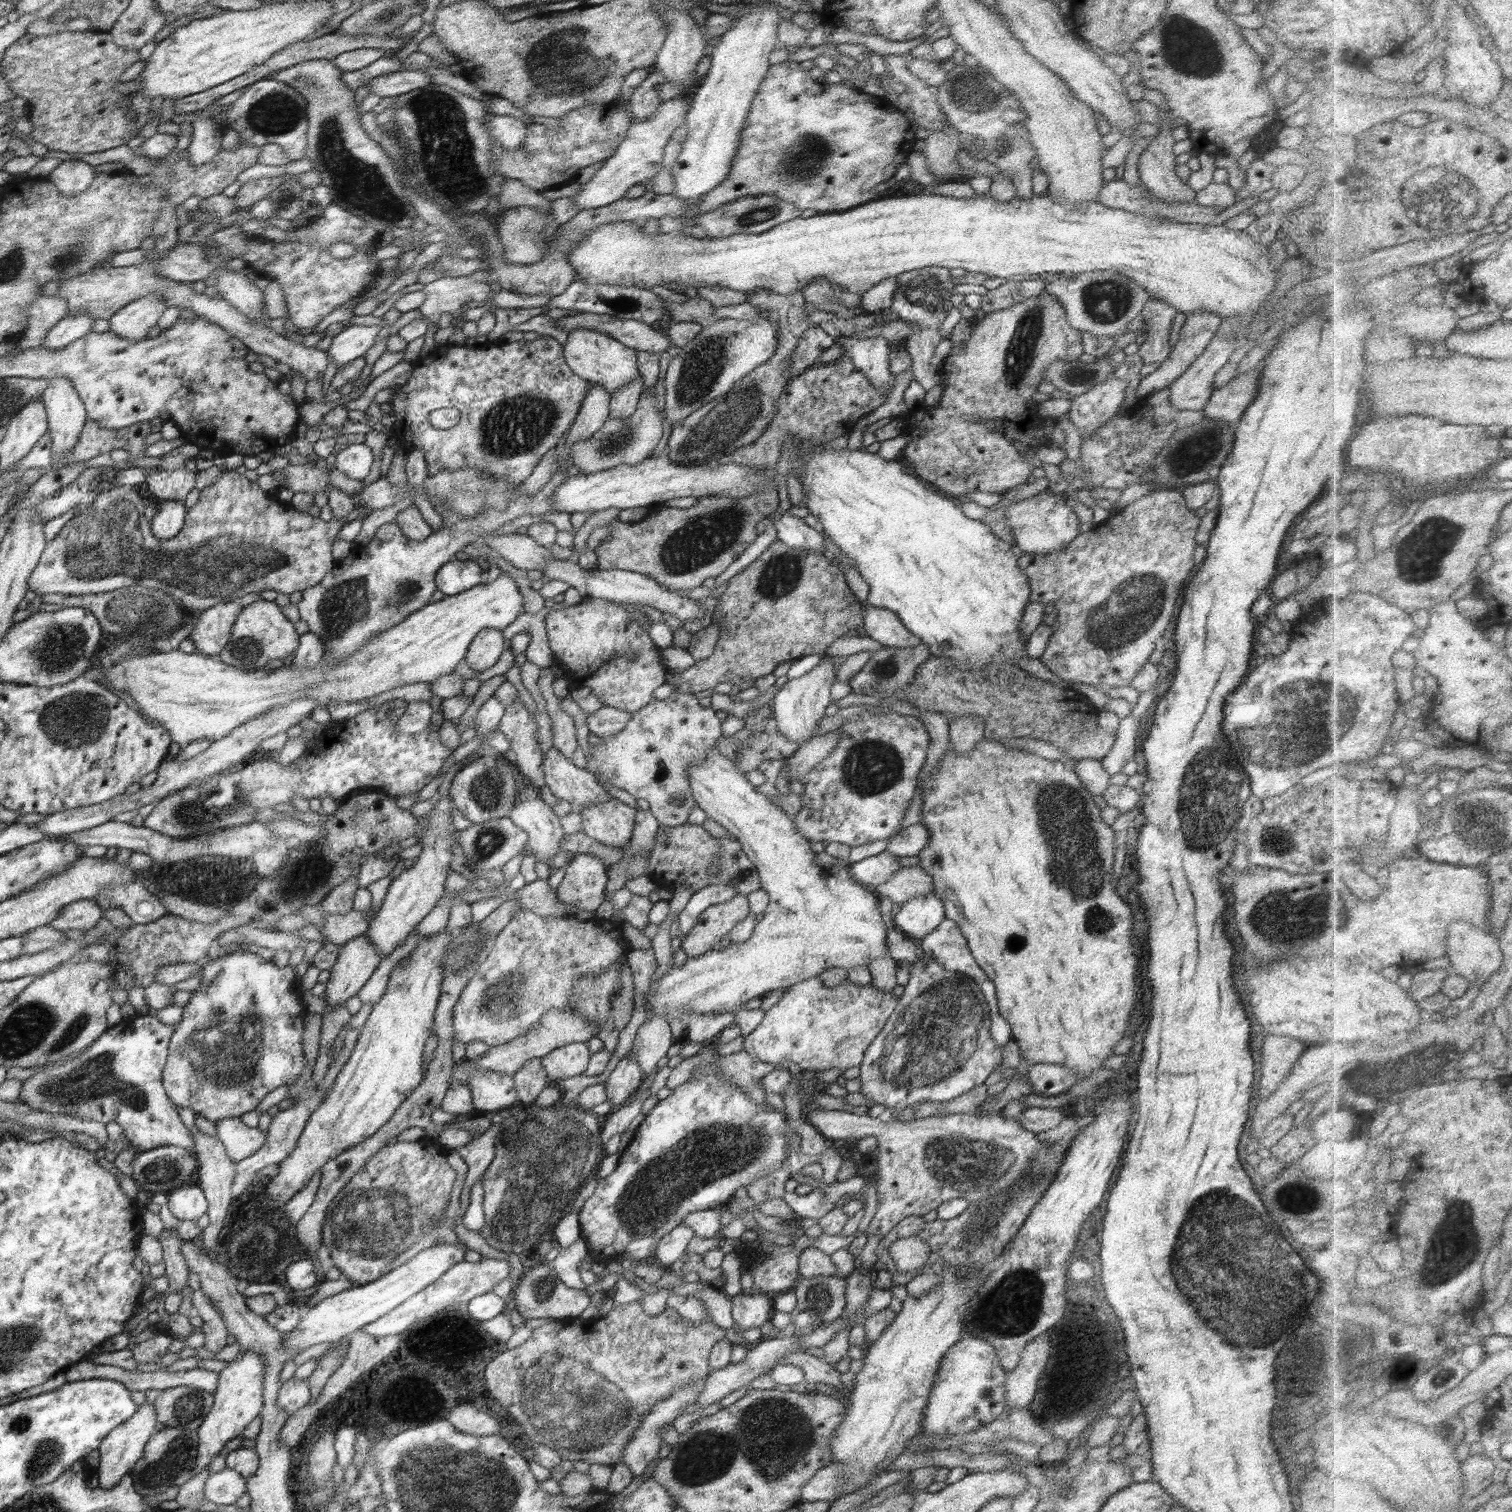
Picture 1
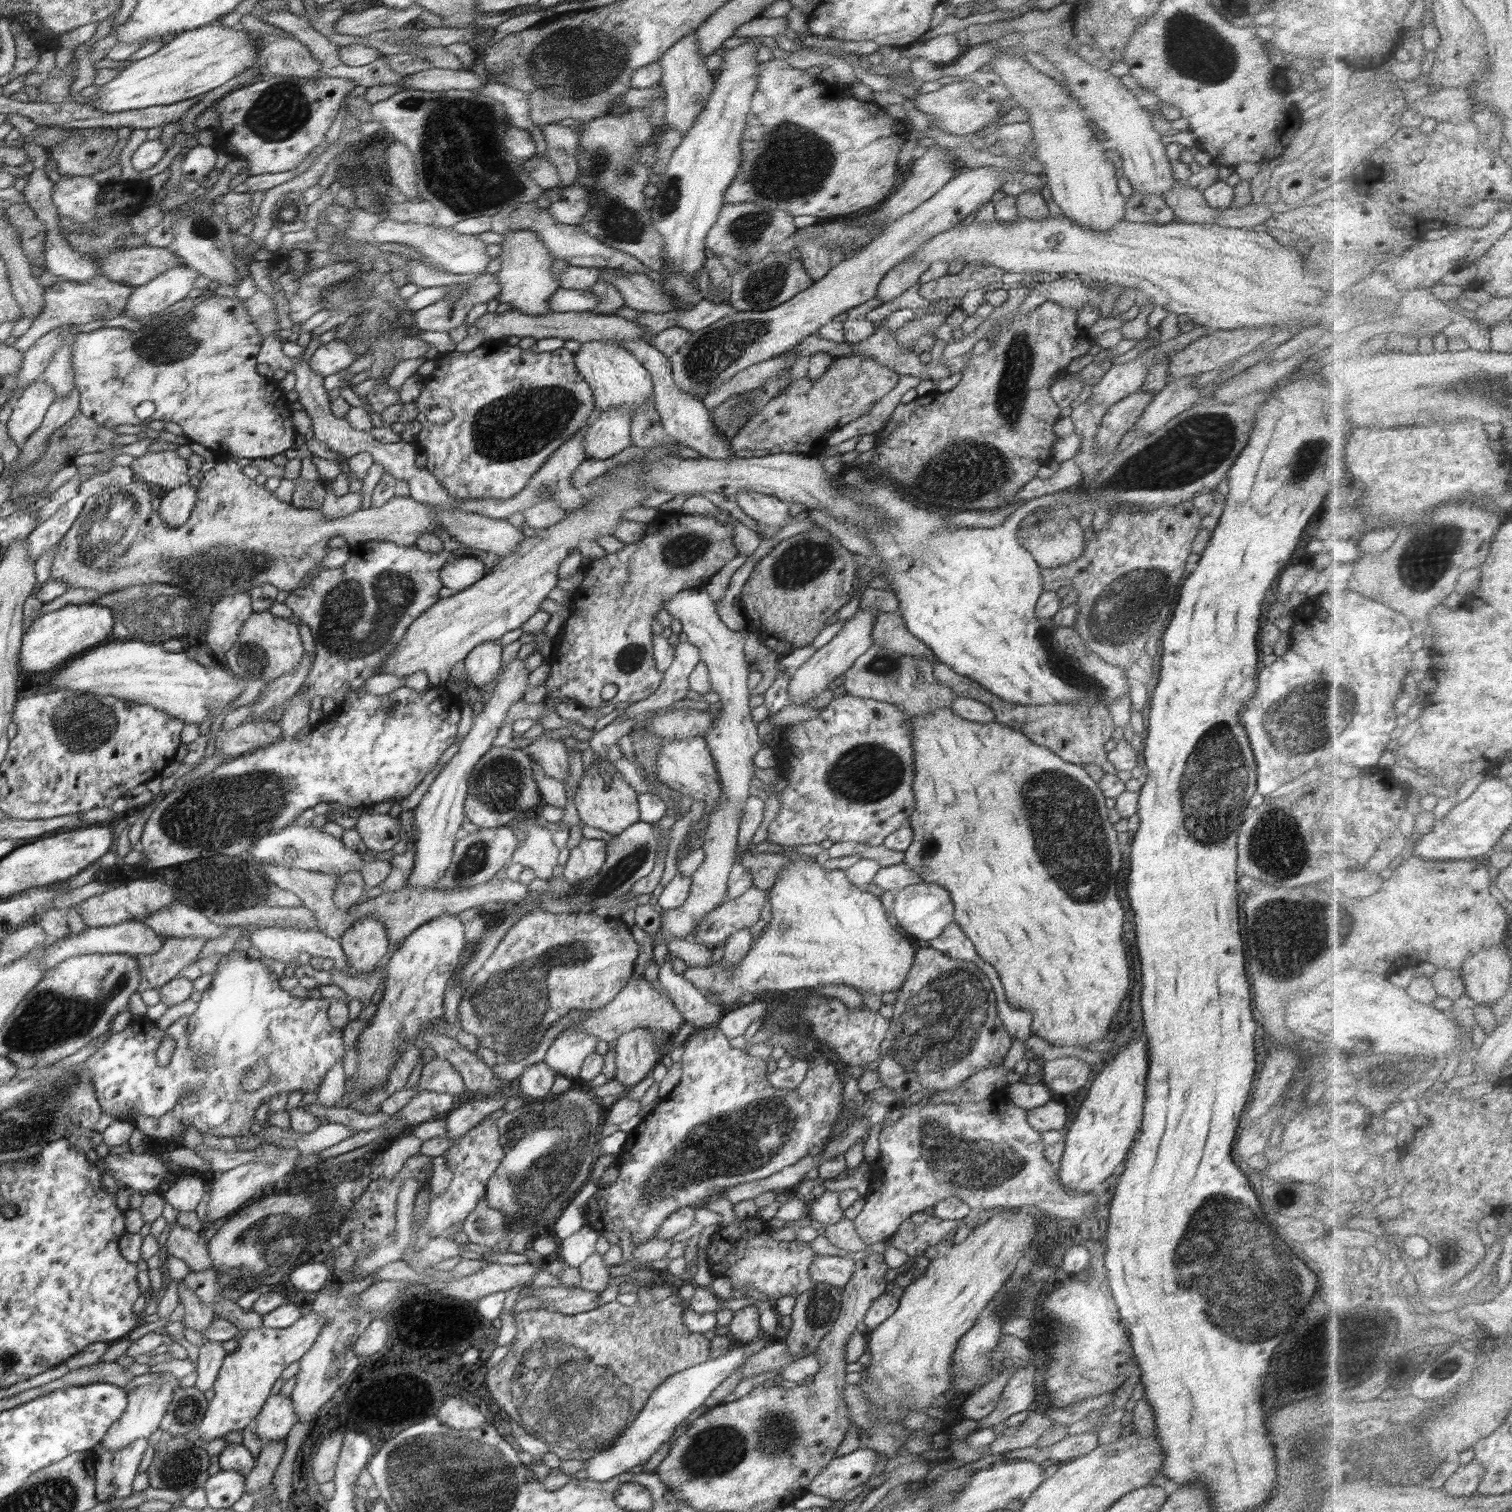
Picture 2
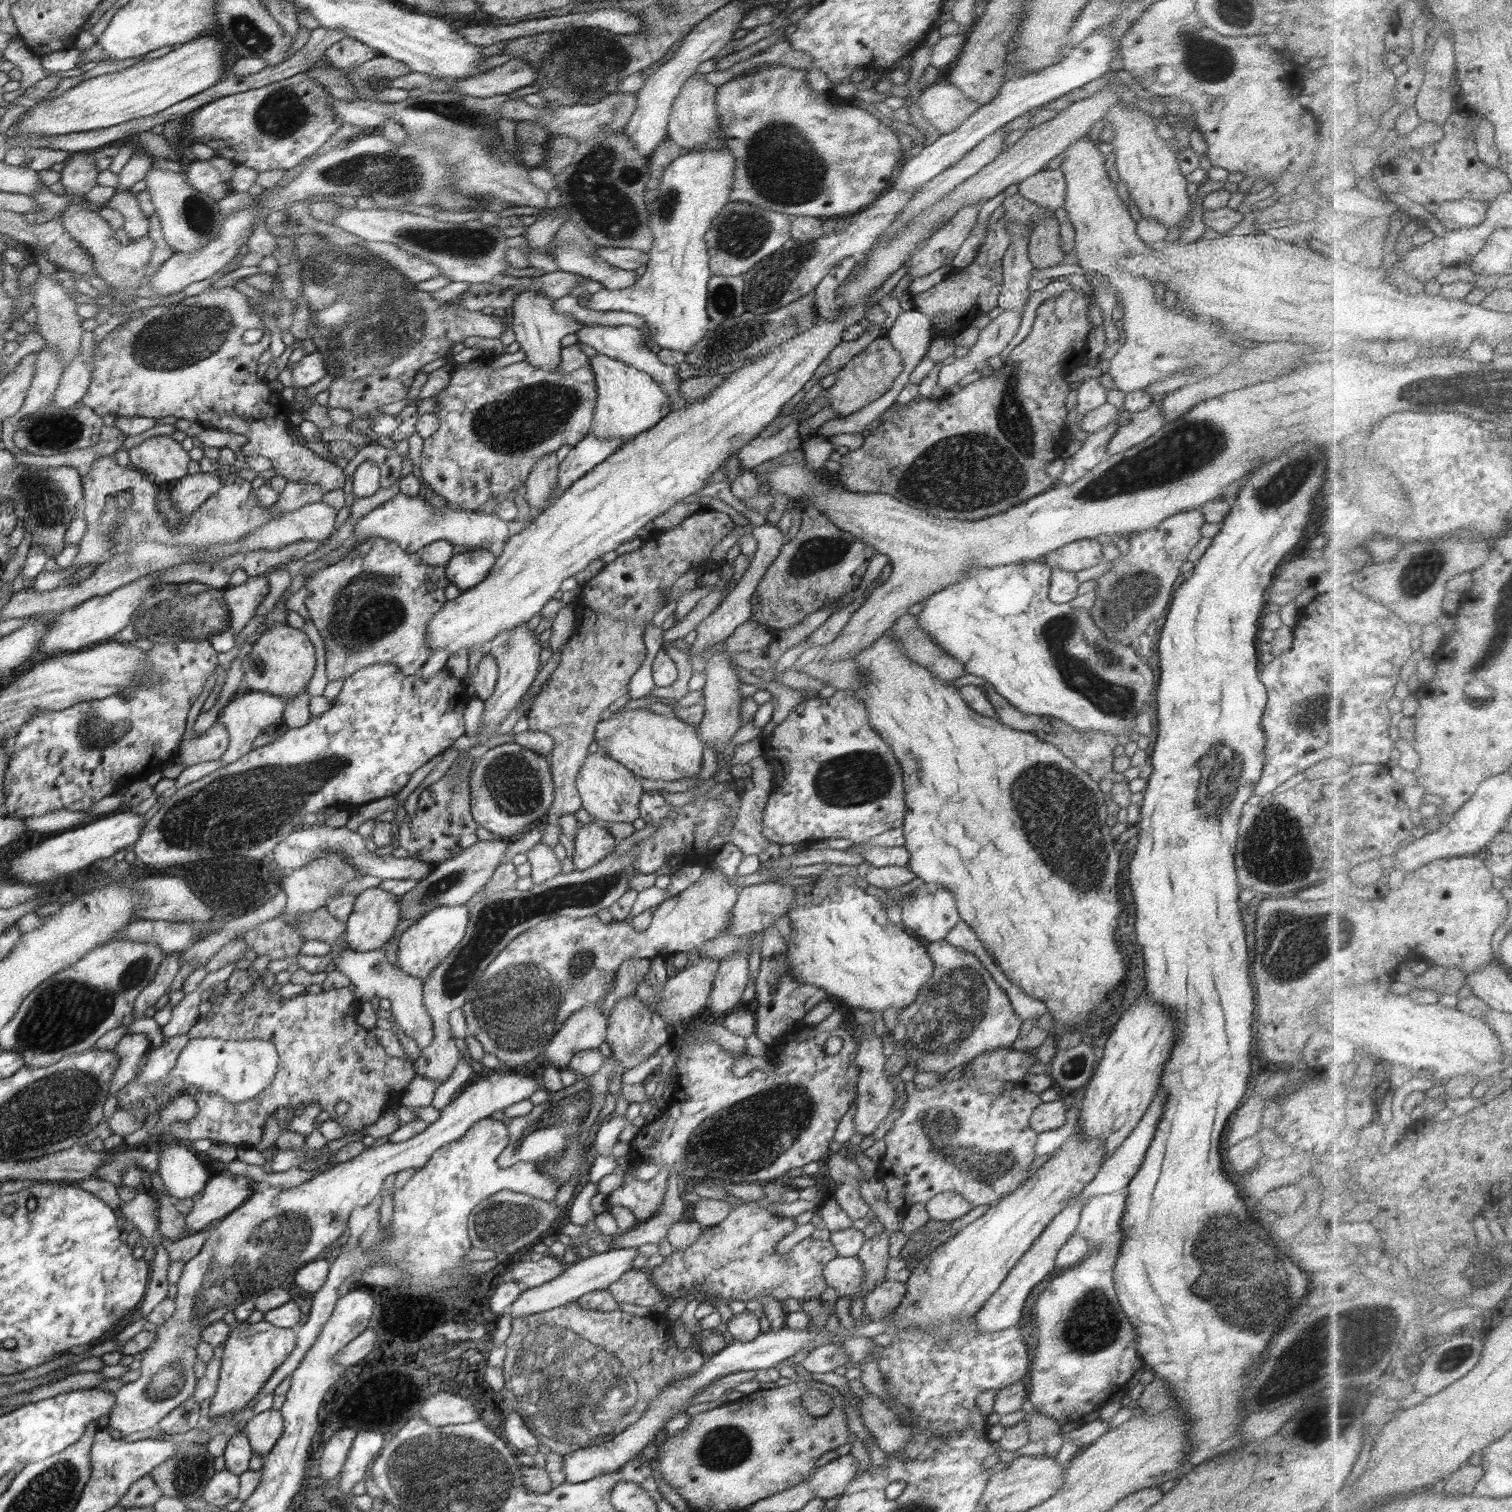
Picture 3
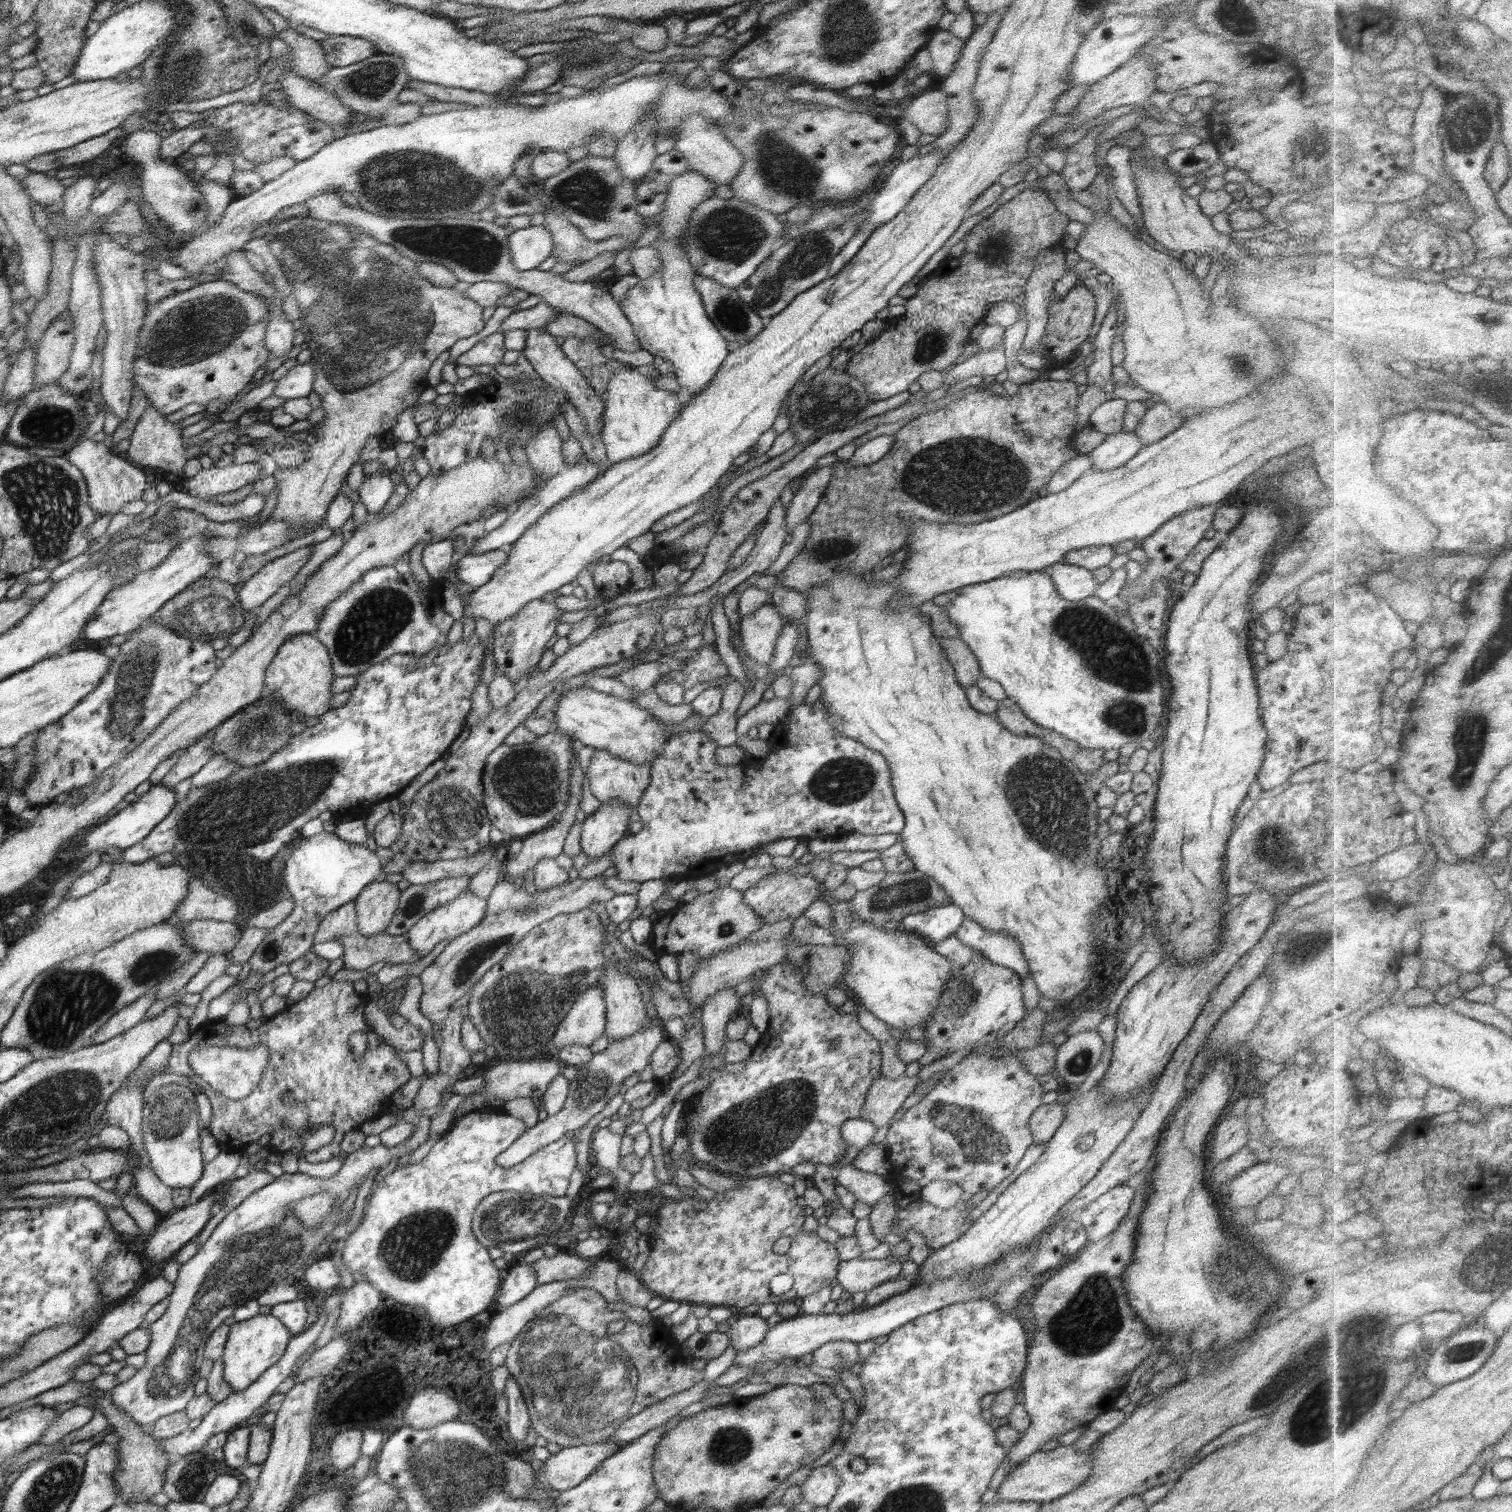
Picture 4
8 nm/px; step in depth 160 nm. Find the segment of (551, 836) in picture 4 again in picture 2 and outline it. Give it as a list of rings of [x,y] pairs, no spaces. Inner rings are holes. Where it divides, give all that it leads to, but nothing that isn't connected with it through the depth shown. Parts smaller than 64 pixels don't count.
[[[678,512],[677,514],[660,514],[654,518],[654,520],[647,524],[647,528],[643,537],[639,542],[634,542],[634,544],[625,544],[622,550],[614,552],[614,554],[604,554],[600,558],[591,561],[585,569],[585,575],[583,576],[582,585],[577,591],[570,594],[570,617],[563,624],[560,633],[554,638],[555,644],[553,645],[553,650],[547,658],[549,662],[551,672],[549,674],[548,680],[545,683],[547,690],[546,698],[544,698],[544,703],[547,706],[548,711],[556,711],[558,704],[572,700],[575,702],[582,710],[587,711],[591,708],[600,708],[608,704],[615,704],[618,702],[638,702],[642,701],[648,696],[651,696],[660,687],[662,683],[664,673],[660,672],[655,665],[654,653],[653,653],[653,636],[652,624],[656,620],[656,616],[659,611],[664,609],[666,606],[666,601],[672,596],[676,596],[678,592],[689,590],[689,589],[699,589],[704,588],[706,584],[709,584],[709,580],[717,574],[724,565],[732,561],[738,555],[738,550],[734,546],[733,539],[733,528],[724,521],[718,520],[714,515],[703,514],[703,515],[691,515],[684,512]],[[607,684],[614,684],[618,687],[618,692],[614,698],[610,701],[603,700],[601,698],[602,689]]]

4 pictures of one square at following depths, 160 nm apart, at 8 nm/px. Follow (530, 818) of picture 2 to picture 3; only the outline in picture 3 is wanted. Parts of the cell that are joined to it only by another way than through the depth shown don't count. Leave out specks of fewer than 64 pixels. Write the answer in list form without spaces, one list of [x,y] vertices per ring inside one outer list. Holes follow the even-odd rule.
[[[535,844],[526,853],[529,858],[527,862],[532,867],[531,878],[535,885],[542,884],[561,873],[561,861],[556,857],[549,844]]]

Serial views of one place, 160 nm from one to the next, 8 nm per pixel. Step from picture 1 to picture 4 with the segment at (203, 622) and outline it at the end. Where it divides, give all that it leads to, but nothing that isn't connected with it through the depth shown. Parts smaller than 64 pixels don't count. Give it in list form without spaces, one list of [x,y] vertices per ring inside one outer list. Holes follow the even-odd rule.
[[[302,542],[266,559],[254,576],[239,585],[238,599],[244,612],[257,610],[281,586],[292,582],[306,566],[313,552],[314,548]]]

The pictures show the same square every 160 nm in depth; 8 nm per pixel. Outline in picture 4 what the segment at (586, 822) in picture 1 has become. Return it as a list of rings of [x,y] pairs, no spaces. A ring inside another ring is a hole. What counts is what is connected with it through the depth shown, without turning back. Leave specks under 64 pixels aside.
[[[596,749],[585,776],[588,777],[592,794],[601,804],[621,800],[635,810],[644,789],[649,785],[650,769],[650,762],[632,764],[614,758],[607,750]]]

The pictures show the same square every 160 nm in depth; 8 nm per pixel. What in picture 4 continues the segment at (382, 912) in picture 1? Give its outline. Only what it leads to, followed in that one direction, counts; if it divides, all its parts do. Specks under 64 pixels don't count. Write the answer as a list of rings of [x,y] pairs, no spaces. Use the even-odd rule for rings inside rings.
[[[543,599],[530,602],[522,607],[520,613],[494,628],[494,662],[497,669],[514,684],[524,676],[531,676],[537,670],[540,658],[544,656],[544,651],[547,649],[548,640],[556,634],[556,628],[564,613],[553,602],[553,599],[547,602]]]

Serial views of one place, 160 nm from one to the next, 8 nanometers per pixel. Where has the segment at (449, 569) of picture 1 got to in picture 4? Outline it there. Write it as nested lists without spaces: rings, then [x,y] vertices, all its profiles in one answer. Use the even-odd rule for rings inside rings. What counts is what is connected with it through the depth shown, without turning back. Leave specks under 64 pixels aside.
[[[500,550],[484,554],[468,554],[456,564],[456,577],[473,590],[484,586],[492,580],[494,572],[508,562],[509,555]]]

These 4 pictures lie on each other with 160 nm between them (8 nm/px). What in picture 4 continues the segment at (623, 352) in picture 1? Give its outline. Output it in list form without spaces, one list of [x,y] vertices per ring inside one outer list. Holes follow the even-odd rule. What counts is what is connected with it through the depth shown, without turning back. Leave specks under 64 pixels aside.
[[[632,369],[617,370],[608,381],[604,393],[605,409],[601,441],[606,447],[609,464],[638,458],[652,450],[664,430],[682,412],[686,402],[681,394],[660,390],[655,380]]]

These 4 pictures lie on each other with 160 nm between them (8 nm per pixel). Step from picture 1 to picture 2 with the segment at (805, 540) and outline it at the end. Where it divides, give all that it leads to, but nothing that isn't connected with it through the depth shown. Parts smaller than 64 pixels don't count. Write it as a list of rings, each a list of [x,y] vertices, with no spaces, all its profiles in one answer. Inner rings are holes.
[[[739,490],[734,500],[737,501],[744,514],[766,526],[783,528],[795,520],[790,515],[788,503],[767,494],[760,494],[753,490]]]

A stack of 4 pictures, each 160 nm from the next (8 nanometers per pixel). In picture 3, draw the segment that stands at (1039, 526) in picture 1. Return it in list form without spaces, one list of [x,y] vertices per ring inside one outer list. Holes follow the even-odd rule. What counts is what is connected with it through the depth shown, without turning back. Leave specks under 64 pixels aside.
[[[1080,539],[1062,546],[1060,550],[1044,558],[1044,563],[1052,569],[1066,570],[1076,573],[1087,570],[1105,561],[1102,553],[1102,545],[1094,539]]]

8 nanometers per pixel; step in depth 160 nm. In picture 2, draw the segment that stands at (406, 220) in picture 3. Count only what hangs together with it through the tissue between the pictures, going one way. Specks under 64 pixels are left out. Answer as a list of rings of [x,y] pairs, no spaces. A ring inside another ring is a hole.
[[[382,219],[373,228],[376,242],[396,242],[404,246],[415,248],[420,254],[431,258],[432,264],[442,271],[454,274],[478,274],[485,272],[486,265],[491,261],[486,255],[488,245],[478,239],[478,234],[460,234],[452,228],[436,228],[434,224],[406,224],[389,219]]]

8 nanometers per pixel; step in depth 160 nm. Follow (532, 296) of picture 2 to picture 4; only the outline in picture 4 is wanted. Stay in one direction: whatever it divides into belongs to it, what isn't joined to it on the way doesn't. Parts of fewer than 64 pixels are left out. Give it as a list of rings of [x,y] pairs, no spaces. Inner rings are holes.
[[[526,329],[526,341],[522,355],[528,359],[532,368],[541,376],[542,380],[547,382],[551,387],[554,387],[558,392],[566,394],[564,396],[569,400],[570,404],[574,405],[580,416],[587,424],[588,434],[594,435],[601,440],[601,432],[603,429],[603,416],[605,409],[604,394],[596,394],[593,386],[586,380],[586,377],[578,370],[561,350],[561,346],[556,343],[556,337],[551,335],[544,329]]]

